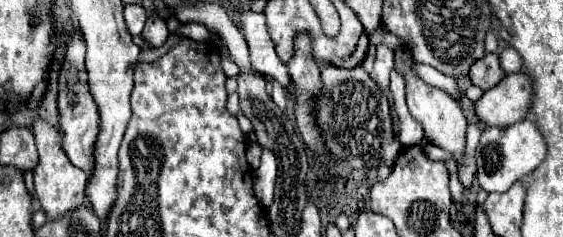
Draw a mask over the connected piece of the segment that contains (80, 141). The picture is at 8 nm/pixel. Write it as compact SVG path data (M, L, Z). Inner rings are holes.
M71 36L71 42L67 46L67 54L61 66L59 74L59 114L61 122L59 128L63 132L63 150L67 152L69 160L73 166L85 170L93 170L93 142L97 140L97 130L99 126L99 110L93 100L93 94L89 92L87 84L87 72L85 72L85 44L79 36Z

